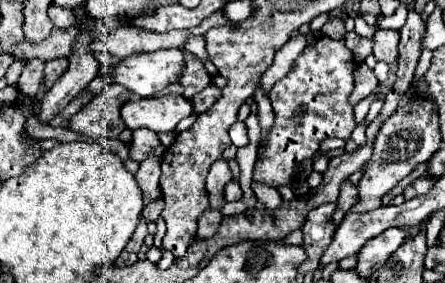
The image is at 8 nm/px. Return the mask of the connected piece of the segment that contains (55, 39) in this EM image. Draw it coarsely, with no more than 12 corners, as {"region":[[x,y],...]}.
{"region":[[76,26],[54,28],[38,46],[18,44],[18,58],[42,60],[68,58],[72,54]]}

